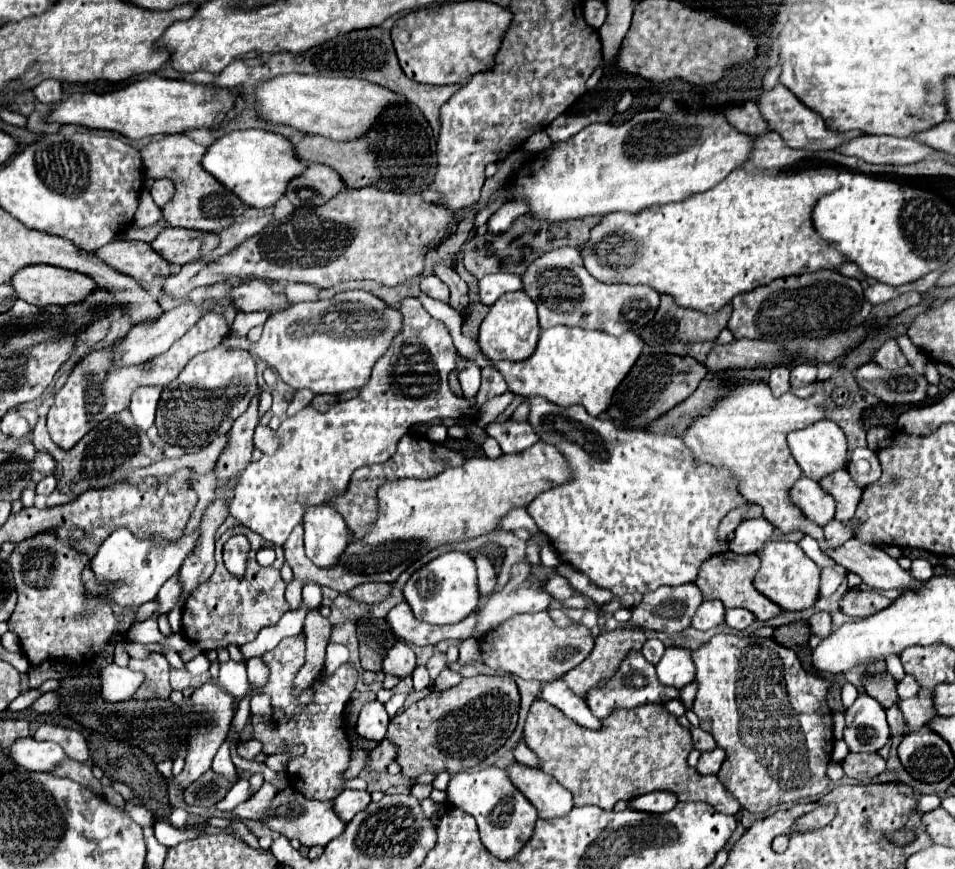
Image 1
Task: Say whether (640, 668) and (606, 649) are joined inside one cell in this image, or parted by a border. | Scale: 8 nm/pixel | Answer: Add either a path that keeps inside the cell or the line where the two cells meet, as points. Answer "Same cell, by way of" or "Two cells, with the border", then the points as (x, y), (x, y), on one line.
Two cells, with the border (595, 688), (600, 687), (600, 685), (604, 684), (604, 681), (610, 680), (615, 676), (623, 660), (626, 660), (631, 652), (641, 651)

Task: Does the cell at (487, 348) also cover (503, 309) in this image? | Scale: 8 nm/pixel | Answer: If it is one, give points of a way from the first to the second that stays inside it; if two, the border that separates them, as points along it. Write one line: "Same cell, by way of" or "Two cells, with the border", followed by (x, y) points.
Same cell, by way of (485, 345), (491, 325)

